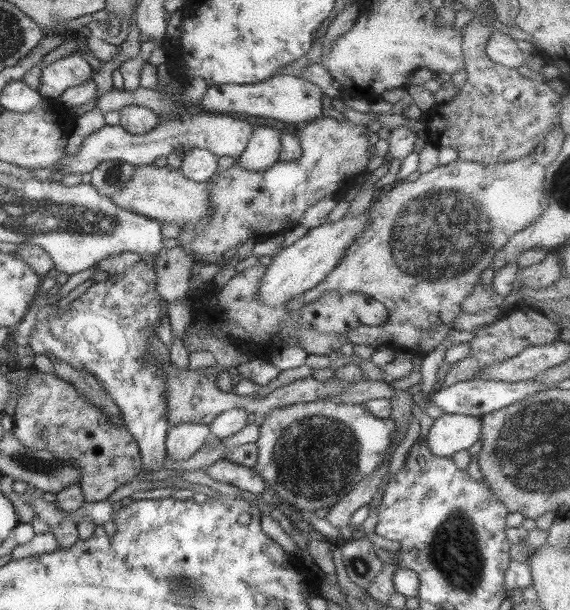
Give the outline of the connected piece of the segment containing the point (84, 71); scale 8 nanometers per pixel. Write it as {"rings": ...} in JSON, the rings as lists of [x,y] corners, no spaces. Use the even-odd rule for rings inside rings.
{"rings":[[[74,52],[41,69],[40,85],[36,91],[42,97],[57,99],[64,90],[92,81],[91,71],[83,56]]]}

